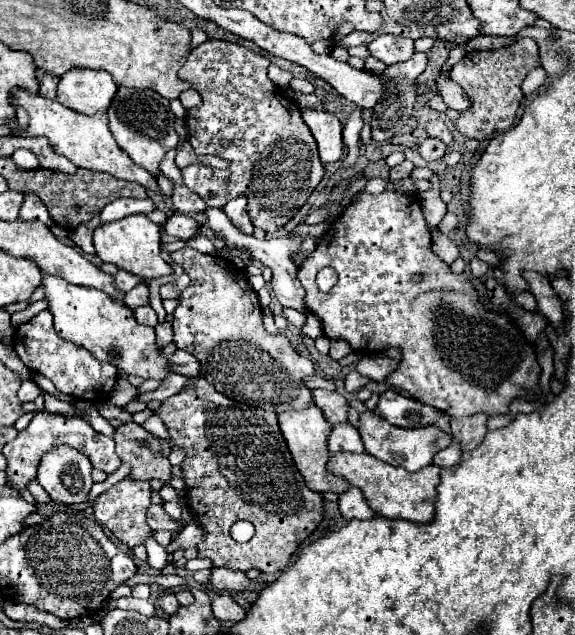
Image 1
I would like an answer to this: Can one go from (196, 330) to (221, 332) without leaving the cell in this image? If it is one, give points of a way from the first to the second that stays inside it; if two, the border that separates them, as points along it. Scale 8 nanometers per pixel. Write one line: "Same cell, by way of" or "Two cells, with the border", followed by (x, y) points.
Same cell, by way of (198, 328)

